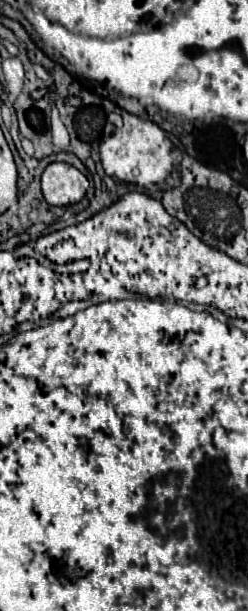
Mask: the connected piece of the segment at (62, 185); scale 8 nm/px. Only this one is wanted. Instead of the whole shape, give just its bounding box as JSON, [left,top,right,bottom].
[42,162,90,206]

